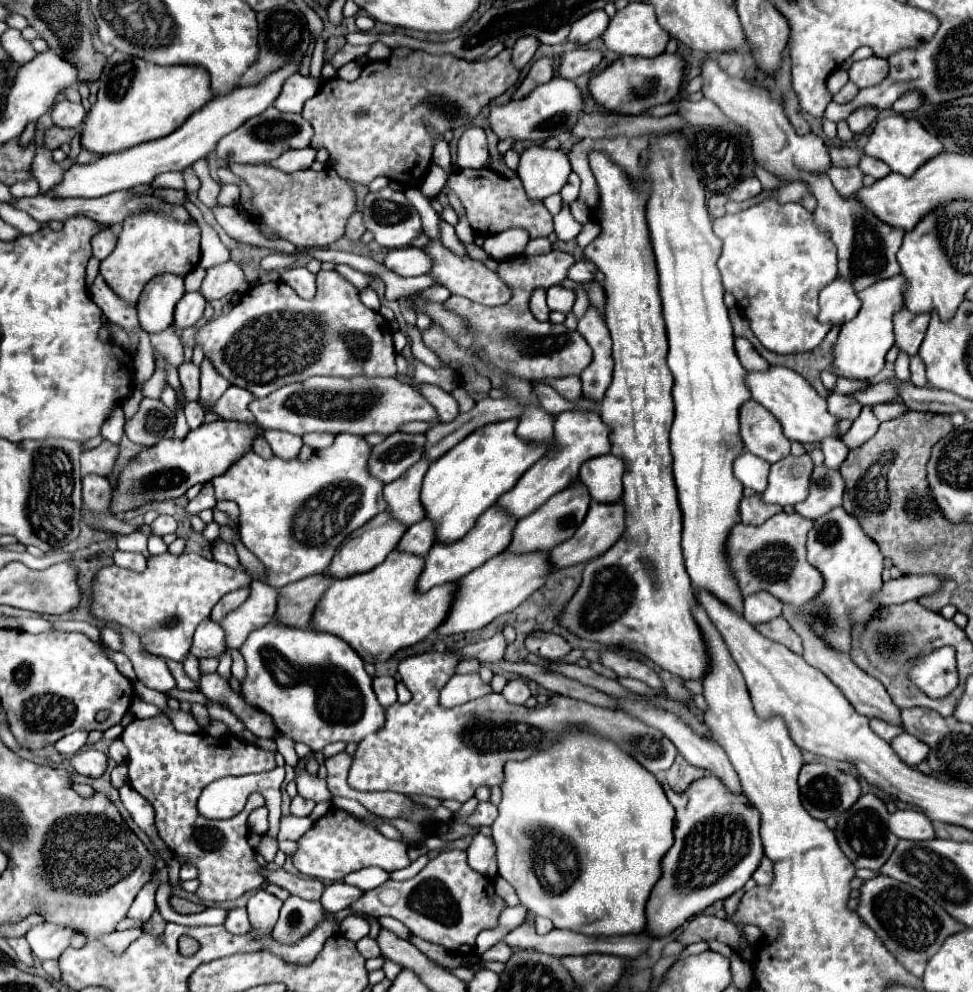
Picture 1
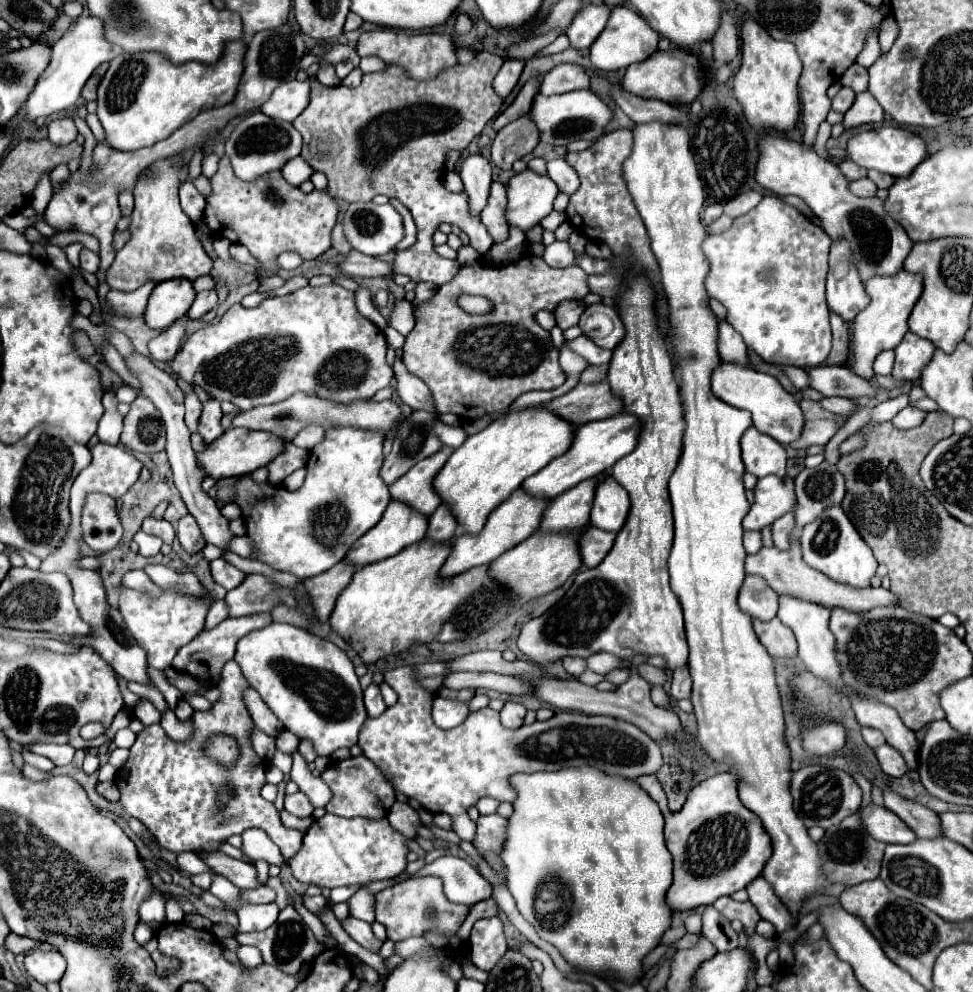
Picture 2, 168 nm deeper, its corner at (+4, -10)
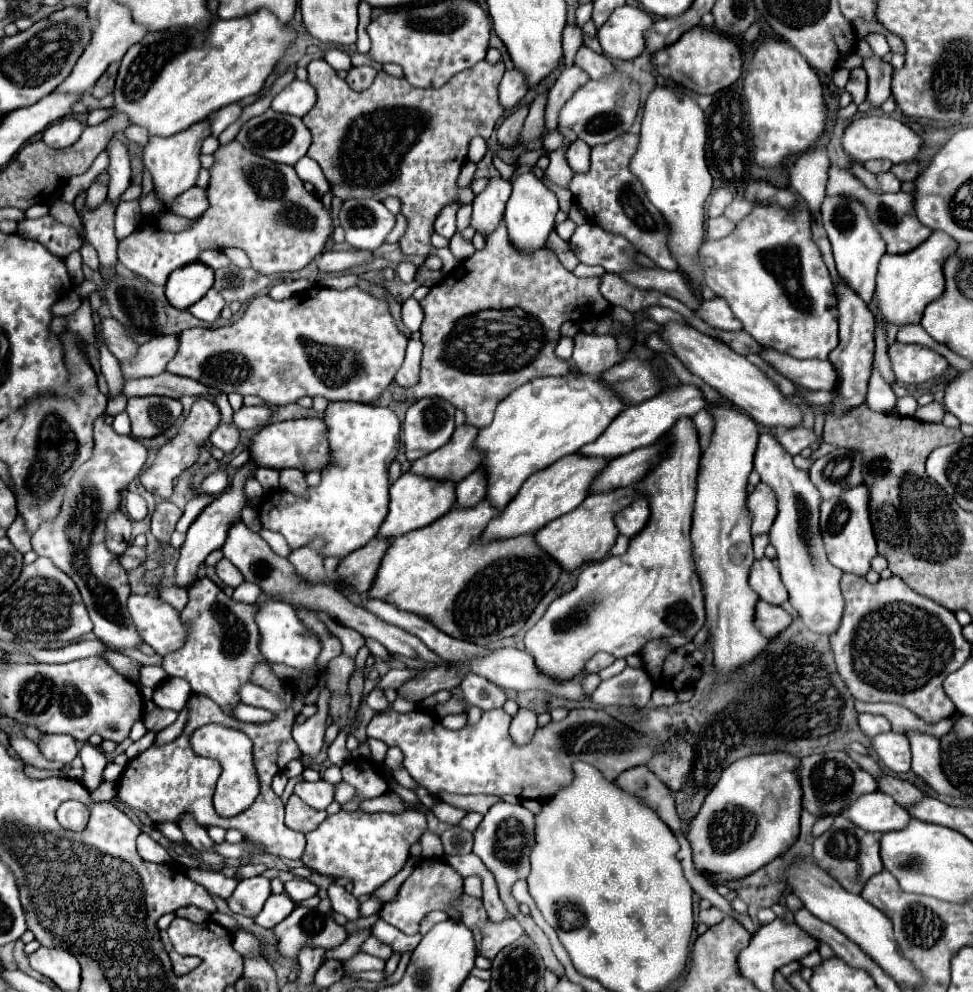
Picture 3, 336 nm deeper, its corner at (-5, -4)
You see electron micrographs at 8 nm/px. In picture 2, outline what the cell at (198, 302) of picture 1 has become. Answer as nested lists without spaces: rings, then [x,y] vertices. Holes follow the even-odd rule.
[[[178,320],[172,326],[168,326],[160,336],[156,336],[154,340],[150,340],[148,350],[150,350],[150,358],[154,362],[170,362],[176,352],[180,350],[182,338],[184,338],[184,322]]]

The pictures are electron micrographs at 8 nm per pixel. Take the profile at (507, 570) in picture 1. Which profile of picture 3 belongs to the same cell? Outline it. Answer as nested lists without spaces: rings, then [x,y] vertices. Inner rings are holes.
[[[623,488],[623,490],[605,492],[601,496],[587,496],[579,508],[537,530],[535,532],[537,546],[543,552],[547,552],[557,564],[561,564],[563,570],[575,570],[585,562],[597,562],[605,558],[619,534],[617,526],[613,524],[613,514],[623,506],[627,506],[631,502],[629,500],[631,496],[639,496],[639,492],[635,492],[633,488]]]

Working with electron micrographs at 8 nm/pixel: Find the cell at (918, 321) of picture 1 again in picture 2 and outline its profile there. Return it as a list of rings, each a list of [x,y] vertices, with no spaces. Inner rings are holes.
[[[906,332],[902,342],[894,348],[896,362],[892,368],[892,378],[896,380],[918,380],[922,368],[930,362],[934,354],[934,346],[920,336]]]

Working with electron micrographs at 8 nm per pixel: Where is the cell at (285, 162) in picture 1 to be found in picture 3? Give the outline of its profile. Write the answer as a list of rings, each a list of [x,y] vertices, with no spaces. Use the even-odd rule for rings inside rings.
[[[303,156],[293,168],[295,168],[297,176],[299,176],[303,182],[311,182],[311,184],[315,186],[317,196],[323,196],[323,194],[329,190],[329,182],[325,180],[325,176],[323,176],[319,164],[317,164],[313,158]]]

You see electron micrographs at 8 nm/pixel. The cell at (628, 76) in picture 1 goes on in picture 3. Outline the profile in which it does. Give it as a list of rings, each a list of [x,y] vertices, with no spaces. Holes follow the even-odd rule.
[[[699,26],[685,32],[681,40],[677,40],[675,44],[653,52],[649,60],[651,60],[651,66],[663,78],[669,78],[681,84],[695,94],[717,94],[729,88],[741,76],[741,70],[743,70],[743,56],[737,44],[717,32],[699,28]]]

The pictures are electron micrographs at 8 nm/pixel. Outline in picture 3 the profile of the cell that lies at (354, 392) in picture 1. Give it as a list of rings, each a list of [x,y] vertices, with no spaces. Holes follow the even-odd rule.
[[[243,406],[233,414],[233,424],[239,430],[249,430],[249,428],[259,428],[269,424],[273,416],[273,410],[269,406]]]

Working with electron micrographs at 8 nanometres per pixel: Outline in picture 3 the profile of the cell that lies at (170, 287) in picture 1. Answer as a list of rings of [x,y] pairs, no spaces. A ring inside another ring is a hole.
[[[193,262],[175,270],[165,288],[169,304],[177,310],[187,310],[193,306],[209,288],[213,286],[213,270],[201,262]]]

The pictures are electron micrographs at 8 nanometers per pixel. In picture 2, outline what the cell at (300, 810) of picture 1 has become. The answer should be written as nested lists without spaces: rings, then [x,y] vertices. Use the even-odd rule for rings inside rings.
[[[296,792],[296,794],[286,796],[286,798],[284,798],[284,808],[286,808],[288,812],[292,812],[294,816],[300,816],[300,818],[312,816],[312,810],[314,810],[314,806],[310,804],[308,796],[302,794],[302,792]]]

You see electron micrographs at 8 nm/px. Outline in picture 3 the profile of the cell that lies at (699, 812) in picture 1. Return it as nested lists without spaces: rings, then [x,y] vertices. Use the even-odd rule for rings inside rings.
[[[773,752],[773,754],[757,754],[757,756],[747,756],[737,762],[733,762],[725,772],[721,774],[719,782],[713,786],[713,792],[705,798],[705,804],[701,806],[701,812],[691,818],[689,822],[681,822],[675,810],[673,796],[653,772],[645,766],[635,766],[631,770],[625,770],[615,784],[619,784],[623,790],[635,794],[641,798],[645,804],[649,804],[661,820],[675,832],[683,834],[691,848],[693,848],[693,864],[695,870],[699,870],[709,884],[715,882],[727,882],[727,880],[737,880],[753,874],[755,870],[763,868],[783,852],[787,852],[799,838],[799,814],[801,814],[801,784],[799,784],[799,760],[785,754],[785,752]]]

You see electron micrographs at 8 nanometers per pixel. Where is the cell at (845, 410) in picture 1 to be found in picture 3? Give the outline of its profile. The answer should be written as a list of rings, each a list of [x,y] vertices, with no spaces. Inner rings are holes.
[[[803,426],[781,432],[777,440],[779,440],[779,444],[781,444],[789,454],[793,454],[793,456],[799,454],[803,448],[807,448],[807,446],[811,446],[811,444],[821,444],[821,442],[823,442],[823,438],[819,438],[813,430],[803,428]]]

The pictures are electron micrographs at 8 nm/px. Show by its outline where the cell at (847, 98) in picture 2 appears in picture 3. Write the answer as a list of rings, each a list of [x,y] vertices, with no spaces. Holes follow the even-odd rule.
[[[863,68],[851,70],[851,78],[849,78],[845,90],[851,94],[853,104],[859,106],[865,100],[865,94],[867,94],[867,74],[865,74]]]

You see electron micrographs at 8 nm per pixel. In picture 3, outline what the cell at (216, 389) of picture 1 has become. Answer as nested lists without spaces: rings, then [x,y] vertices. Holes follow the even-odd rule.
[[[221,422],[213,432],[211,432],[211,442],[213,446],[221,448],[223,452],[231,452],[237,446],[239,440],[239,430],[233,424],[225,424]]]

